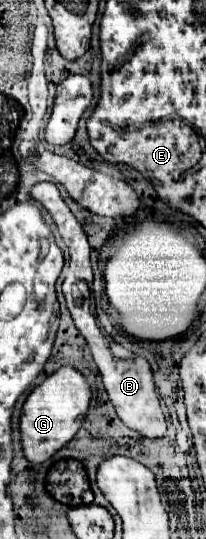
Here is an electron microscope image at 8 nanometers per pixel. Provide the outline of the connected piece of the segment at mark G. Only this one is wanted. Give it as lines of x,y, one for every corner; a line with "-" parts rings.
63,365
61,369
51,373
39,387
31,391
31,395
23,405
21,443
25,457
31,463
43,463
61,447
65,447
81,429
89,409
89,401
91,401
91,391
87,387
87,379
83,379
83,375
75,371
75,367

